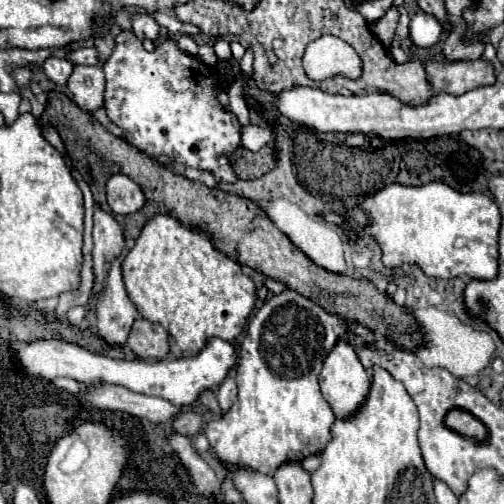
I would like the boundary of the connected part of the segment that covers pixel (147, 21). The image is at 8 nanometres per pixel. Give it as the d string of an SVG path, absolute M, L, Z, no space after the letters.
M142 12L142 14L134 16L134 34L140 40L150 38L152 42L156 42L158 36L160 36L160 26L158 26L158 22L152 16L148 16L148 14Z

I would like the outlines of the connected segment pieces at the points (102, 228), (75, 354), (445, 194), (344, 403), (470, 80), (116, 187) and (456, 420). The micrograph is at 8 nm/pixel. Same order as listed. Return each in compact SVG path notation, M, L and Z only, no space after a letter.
M98 204L94 206L92 238L94 238L92 260L94 260L94 276L96 276L96 284L94 284L94 298L96 298L100 292L100 284L104 282L104 272L108 272L108 260L112 260L112 256L116 256L120 248L124 248L122 228Z
M212 338L208 346L194 358L180 358L180 360L160 360L160 362L144 362L144 360L114 360L102 354L88 352L80 346L60 342L60 340L36 340L36 344L20 344L16 350L22 366L34 374L48 380L58 376L68 376L78 380L84 386L98 386L98 384L114 384L124 386L138 394L150 394L170 400L172 404L190 406L198 400L202 390L216 390L222 380L230 374L236 366L236 350L230 342Z
M442 182L420 188L390 184L368 196L360 208L374 216L374 224L362 230L382 246L386 266L418 264L428 276L444 280L456 276L494 280L498 276L500 210L486 194L460 194Z
M340 338L334 348L328 352L324 364L322 364L322 370L320 370L320 376L318 376L318 382L320 382L320 390L322 390L322 396L324 400L332 406L336 418L348 418L356 412L356 408L360 408L360 404L364 404L366 396L368 396L368 388L370 388L370 376L368 376L368 370L362 366L354 346Z
M472 60L472 62L426 62L428 80L438 92L446 94L466 94L480 86L490 86L496 82L494 66L488 60Z
M116 174L108 180L108 204L116 214L127 215L138 211L144 206L144 194L140 188L124 174Z
M464 410L448 412L446 424L448 424L448 428L452 428L472 440L484 440L484 436L486 436L484 424L480 424L480 420L476 420L470 412L464 412Z

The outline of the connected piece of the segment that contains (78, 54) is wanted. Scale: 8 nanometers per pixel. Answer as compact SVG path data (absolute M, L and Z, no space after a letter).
M78 48L66 54L66 58L74 64L98 64L98 50L96 48Z

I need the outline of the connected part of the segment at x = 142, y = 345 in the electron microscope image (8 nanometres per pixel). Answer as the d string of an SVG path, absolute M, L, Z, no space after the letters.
M136 318L126 346L140 358L164 358L168 354L168 332L146 318Z

